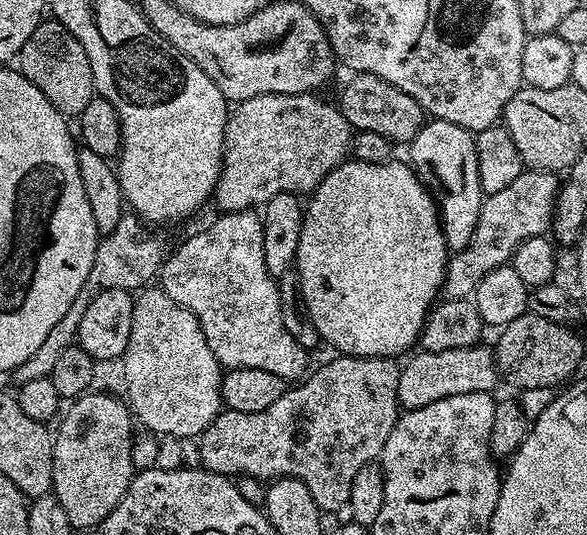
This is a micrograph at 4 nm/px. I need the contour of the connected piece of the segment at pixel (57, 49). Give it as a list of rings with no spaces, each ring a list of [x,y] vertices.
[[[43,19],[28,35],[28,43],[20,47],[16,58],[16,68],[24,74],[40,91],[44,91],[44,99],[56,107],[63,117],[77,118],[78,114],[88,107],[88,103],[95,97],[94,80],[92,79],[92,63],[88,63],[88,55],[84,55],[84,47],[80,47],[76,35],[68,31],[59,21]]]

